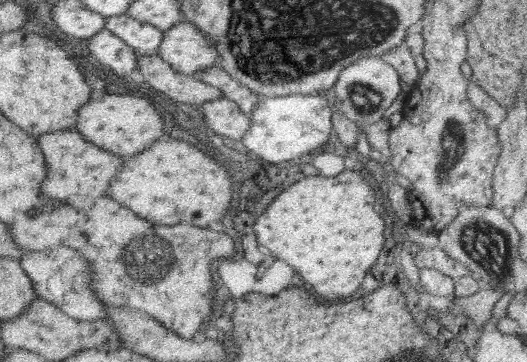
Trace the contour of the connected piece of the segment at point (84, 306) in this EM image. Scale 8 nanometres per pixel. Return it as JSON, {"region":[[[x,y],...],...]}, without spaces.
{"region":[[[53,247],[51,250],[32,251],[21,257],[21,269],[30,279],[37,297],[43,298],[59,308],[63,313],[79,321],[93,321],[106,315],[104,302],[93,287],[94,271],[83,254],[65,247]]]}

